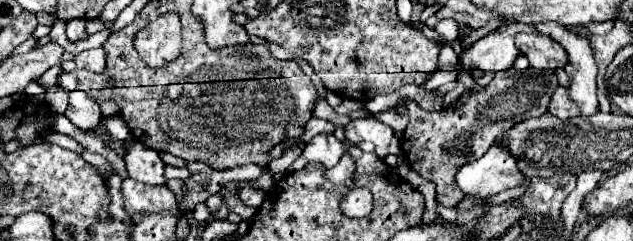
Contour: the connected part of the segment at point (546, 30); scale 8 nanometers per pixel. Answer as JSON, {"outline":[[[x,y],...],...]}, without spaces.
{"outline":[[[541,22],[541,24],[535,24],[535,28],[539,34],[551,36],[565,48],[565,52],[567,52],[565,72],[571,78],[569,96],[571,96],[571,100],[577,102],[583,116],[595,114],[599,110],[597,86],[595,86],[597,64],[595,64],[589,40],[575,34],[569,28],[561,28],[561,24],[553,24],[553,22]]]}

